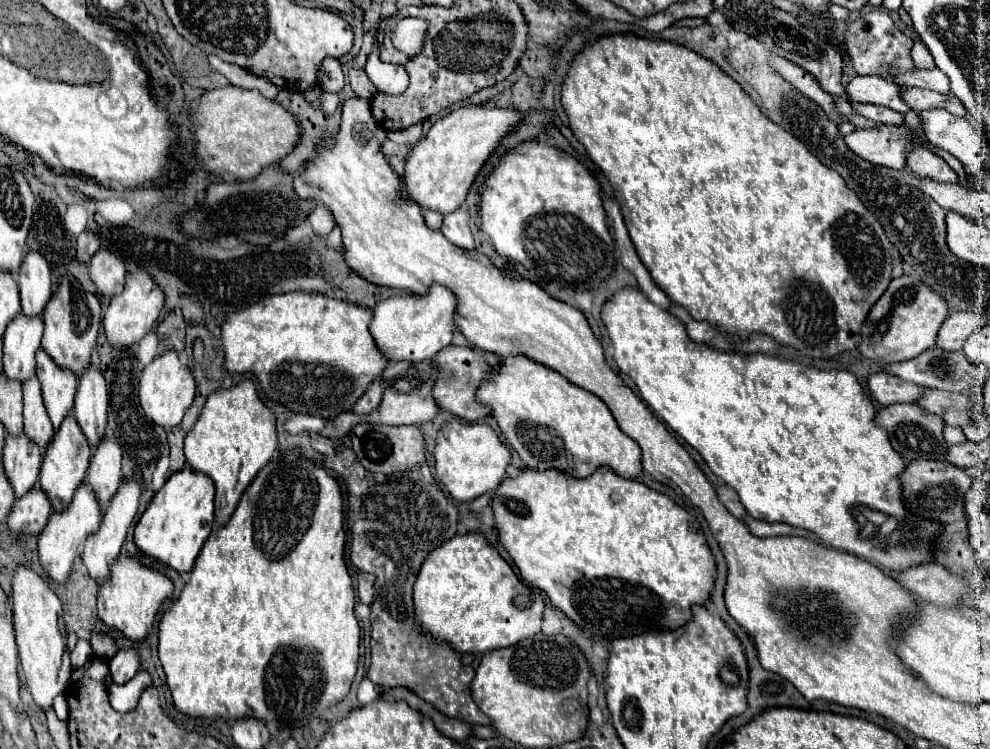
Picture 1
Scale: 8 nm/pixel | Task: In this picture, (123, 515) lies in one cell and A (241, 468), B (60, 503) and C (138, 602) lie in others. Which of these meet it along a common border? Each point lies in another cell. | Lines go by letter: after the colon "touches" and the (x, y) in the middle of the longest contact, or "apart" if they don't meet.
A: apart
B: apart
C: touches (110, 569)

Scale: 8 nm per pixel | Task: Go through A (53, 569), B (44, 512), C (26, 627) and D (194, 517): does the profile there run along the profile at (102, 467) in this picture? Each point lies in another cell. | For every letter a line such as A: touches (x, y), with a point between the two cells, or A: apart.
A: touches (94, 495)
B: apart
C: apart
D: apart

